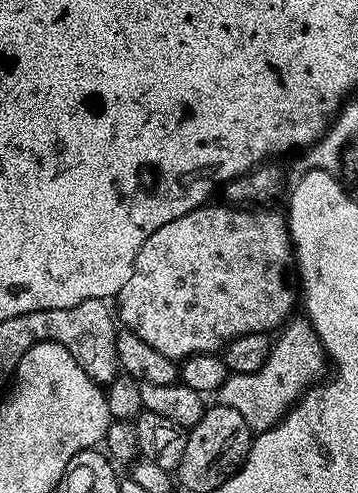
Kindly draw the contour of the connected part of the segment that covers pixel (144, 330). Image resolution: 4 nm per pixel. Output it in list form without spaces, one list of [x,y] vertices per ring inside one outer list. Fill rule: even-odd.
[[[233,205],[210,206],[197,207],[195,211],[184,213],[184,217],[176,217],[176,221],[168,221],[168,225],[160,225],[160,229],[156,229],[152,233],[152,237],[148,237],[148,241],[144,241],[134,262],[132,277],[128,277],[124,289],[119,291],[116,296],[117,322],[125,330],[136,333],[136,337],[140,337],[140,341],[148,341],[148,345],[152,345],[152,349],[156,349],[156,353],[164,353],[164,357],[175,361],[181,361],[190,355],[199,355],[205,351],[221,352],[226,344],[233,339],[244,337],[248,333],[273,332],[275,329],[281,328],[291,318],[290,310],[293,309],[294,303],[296,307],[295,288],[293,291],[289,281],[286,280],[286,270],[291,270],[292,267],[292,244],[287,216],[283,212],[281,215],[278,211],[270,211],[274,209],[243,209]]]

